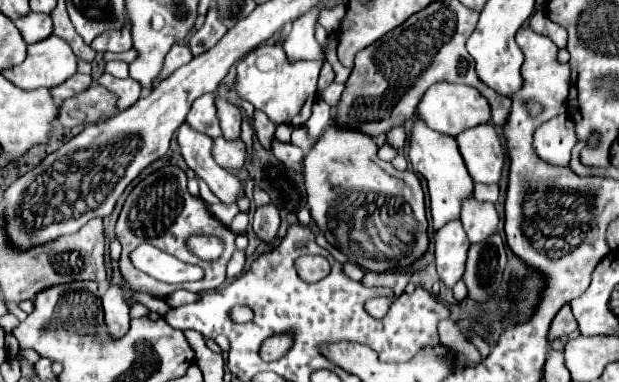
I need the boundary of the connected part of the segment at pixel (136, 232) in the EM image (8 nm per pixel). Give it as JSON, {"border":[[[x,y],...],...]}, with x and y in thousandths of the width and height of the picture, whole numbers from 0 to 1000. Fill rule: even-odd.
{"border":[[[267,432],[254,448],[247,448],[244,458],[237,458],[231,474],[225,474],[215,490],[215,500],[205,510],[202,537],[199,537],[199,547],[192,558],[192,573],[189,573],[189,589],[186,589],[186,620],[195,631],[195,647],[199,647],[199,662],[195,662],[195,678],[192,678],[192,709],[199,720],[202,751],[212,757],[212,762],[241,767],[244,777],[254,777],[254,783],[270,783],[286,757],[347,762],[351,751],[357,751],[363,741],[363,699],[367,699],[367,688],[370,688],[370,678],[380,657],[380,620],[383,615],[367,589],[360,589],[357,579],[351,579],[344,568],[344,558],[338,552],[338,537],[325,516],[315,516],[302,500],[302,458],[292,437]],[[309,610],[338,610],[338,615],[347,615],[347,620],[360,626],[363,631],[363,657],[360,657],[357,678],[338,688],[338,683],[325,683],[315,668],[309,668],[299,652],[299,626]],[[225,636],[241,636],[241,641],[247,641],[247,647],[254,647],[267,662],[276,662],[289,683],[328,699],[328,709],[331,709],[328,730],[318,736],[318,741],[289,741],[289,746],[273,746],[273,741],[250,736],[237,715],[218,704],[208,683],[208,662]]]}

